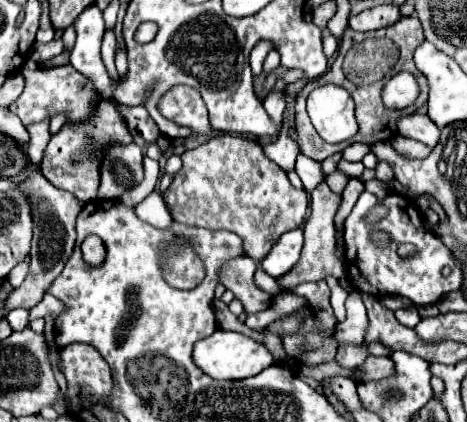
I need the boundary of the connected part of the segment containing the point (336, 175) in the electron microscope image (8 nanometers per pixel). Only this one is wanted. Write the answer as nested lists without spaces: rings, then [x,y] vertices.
[[[336,169],[334,173],[328,175],[328,187],[332,187],[334,193],[342,193],[344,187],[346,187],[346,183],[348,183],[348,179],[350,179],[350,177],[348,177],[344,171]]]

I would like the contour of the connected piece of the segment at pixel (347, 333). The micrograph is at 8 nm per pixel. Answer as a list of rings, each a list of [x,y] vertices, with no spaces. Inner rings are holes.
[[[354,291],[346,299],[346,313],[348,313],[346,321],[336,327],[336,341],[354,343],[354,345],[362,343],[366,337],[366,329],[368,329],[368,317],[366,317],[364,303]]]

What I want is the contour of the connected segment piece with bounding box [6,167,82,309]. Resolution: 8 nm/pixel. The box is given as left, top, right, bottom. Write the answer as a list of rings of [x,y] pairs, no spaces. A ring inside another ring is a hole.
[[[28,167],[26,181],[20,181],[20,183],[24,185],[24,191],[28,193],[28,199],[32,205],[32,219],[34,219],[34,237],[32,237],[32,251],[30,251],[32,261],[30,261],[30,273],[26,281],[10,293],[10,299],[6,301],[8,309],[16,309],[16,307],[32,309],[48,293],[52,281],[58,277],[58,273],[62,271],[64,263],[68,261],[72,253],[72,247],[76,241],[74,223],[82,209],[82,203],[72,193],[64,193],[56,189],[54,185],[46,181],[46,177],[40,171],[32,167]]]

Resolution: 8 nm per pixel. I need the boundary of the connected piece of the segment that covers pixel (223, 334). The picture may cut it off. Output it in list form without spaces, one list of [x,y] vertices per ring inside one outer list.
[[[216,329],[210,337],[194,345],[194,361],[204,373],[208,373],[214,379],[246,379],[262,373],[268,365],[274,363],[270,351],[262,343],[248,335],[224,329]]]

